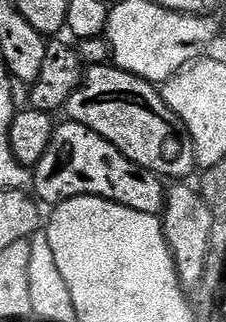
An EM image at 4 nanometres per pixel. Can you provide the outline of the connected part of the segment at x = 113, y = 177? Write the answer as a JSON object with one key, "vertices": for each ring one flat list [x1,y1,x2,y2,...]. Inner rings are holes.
{"vertices":[[69,119,63,122,55,128,44,159,32,169,32,189,39,202,47,201,47,206,53,207,73,197,102,197,141,213,158,215,165,210,168,189,163,178,132,163,96,131]]}

